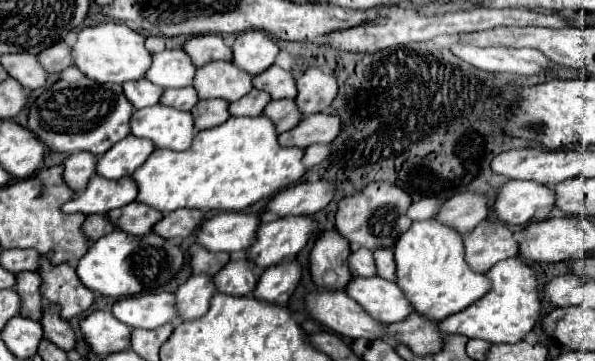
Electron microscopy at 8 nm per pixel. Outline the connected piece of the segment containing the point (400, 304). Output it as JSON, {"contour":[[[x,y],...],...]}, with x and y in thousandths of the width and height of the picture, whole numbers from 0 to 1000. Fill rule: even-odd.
{"contour":[[[635,765],[592,770],[582,792],[582,814],[642,898],[672,892],[692,864],[692,848],[682,837],[679,809],[662,781]]]}

